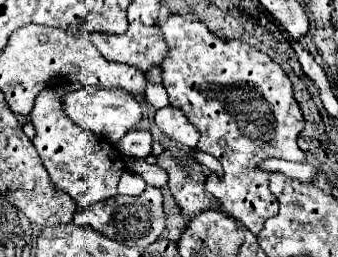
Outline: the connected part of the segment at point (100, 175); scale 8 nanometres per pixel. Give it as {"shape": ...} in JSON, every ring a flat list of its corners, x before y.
{"shape":[[69,83,65,87,49,87,43,89,35,97,35,107,31,111,31,123,37,129,37,135,33,139,33,145,57,189,67,193,77,201,79,209,85,209,85,205,93,205,97,201,107,201,109,197,117,195,117,181,121,173,125,171,125,163,119,151,113,149,109,141,103,137,97,137,95,133,89,133,87,129,81,129,77,123,73,123,61,109,61,95,81,89,81,83]]}

